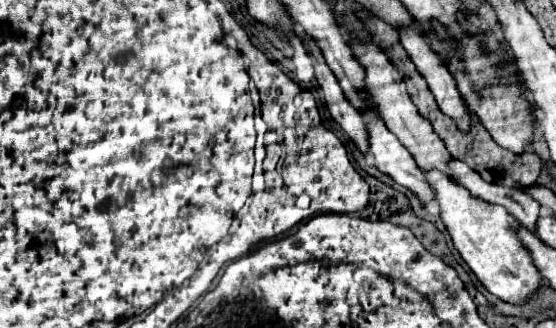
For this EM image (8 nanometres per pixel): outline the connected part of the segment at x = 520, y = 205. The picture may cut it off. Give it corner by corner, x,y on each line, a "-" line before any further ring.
455,157
447,161
447,167
451,169
453,177
461,185
465,185
473,195
485,201
493,201
495,205
503,205
519,223
535,229
535,221
539,217
539,203
533,197
529,197
527,193
519,189
511,189
511,187
485,181
477,171
473,171
471,167
467,167
463,161

